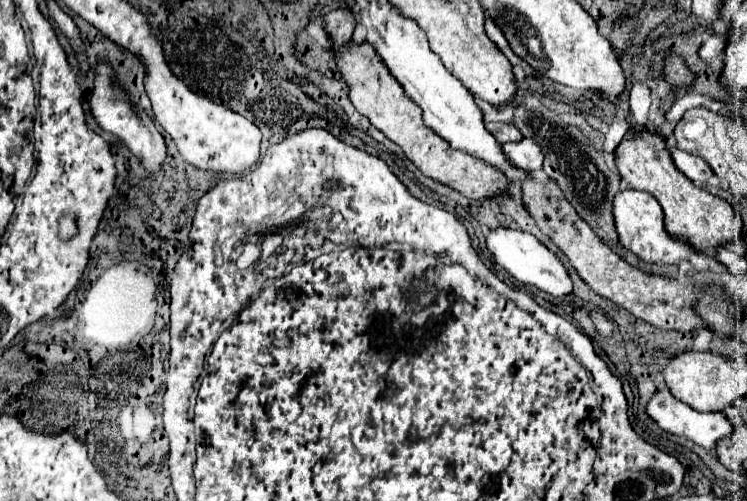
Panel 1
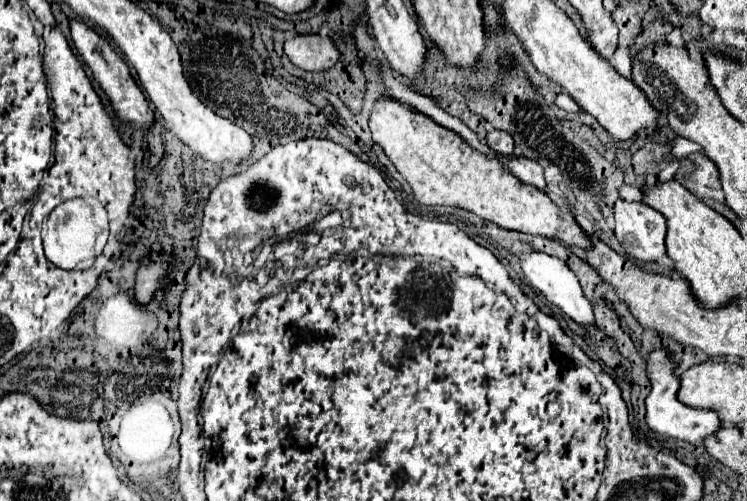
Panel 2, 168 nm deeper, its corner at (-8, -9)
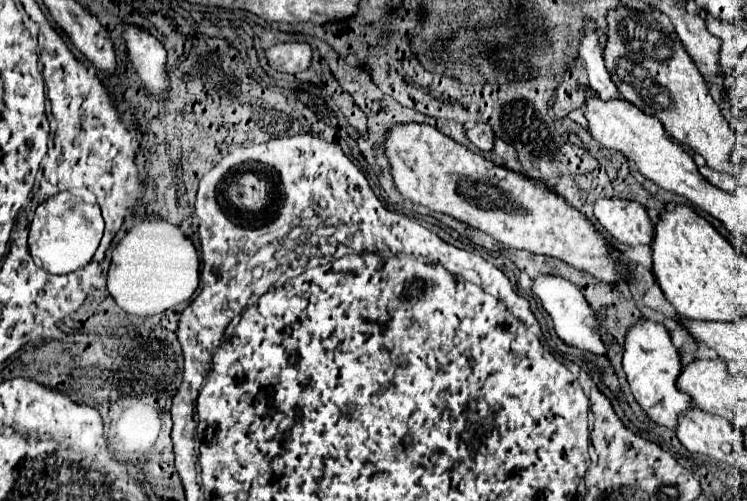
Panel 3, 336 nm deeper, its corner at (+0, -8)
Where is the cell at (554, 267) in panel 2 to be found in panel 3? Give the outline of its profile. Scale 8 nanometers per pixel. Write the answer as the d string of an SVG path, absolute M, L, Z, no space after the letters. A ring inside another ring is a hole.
M537 275L531 281L531 291L541 299L541 305L551 315L555 333L559 335L559 339L563 343L591 351L591 353L605 353L605 345L597 331L599 321L595 317L595 311L589 307L583 293L575 285L571 285L567 279L557 277L557 275Z

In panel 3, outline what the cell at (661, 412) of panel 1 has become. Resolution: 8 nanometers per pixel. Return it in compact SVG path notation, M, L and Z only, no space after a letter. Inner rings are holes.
M641 319L633 325L625 339L625 355L623 355L623 371L631 385L631 393L645 415L657 425L677 429L679 419L691 409L691 397L681 393L675 387L675 379L681 373L679 353L671 343L667 329L661 323ZM631 363L631 365L627 365Z

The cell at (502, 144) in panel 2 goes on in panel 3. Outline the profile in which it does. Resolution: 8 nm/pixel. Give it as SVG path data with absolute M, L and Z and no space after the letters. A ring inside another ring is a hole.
M477 123L473 125L471 129L467 129L467 135L469 135L469 141L481 149L481 151L493 151L493 145L495 145L495 133L491 129L491 125L487 123Z

